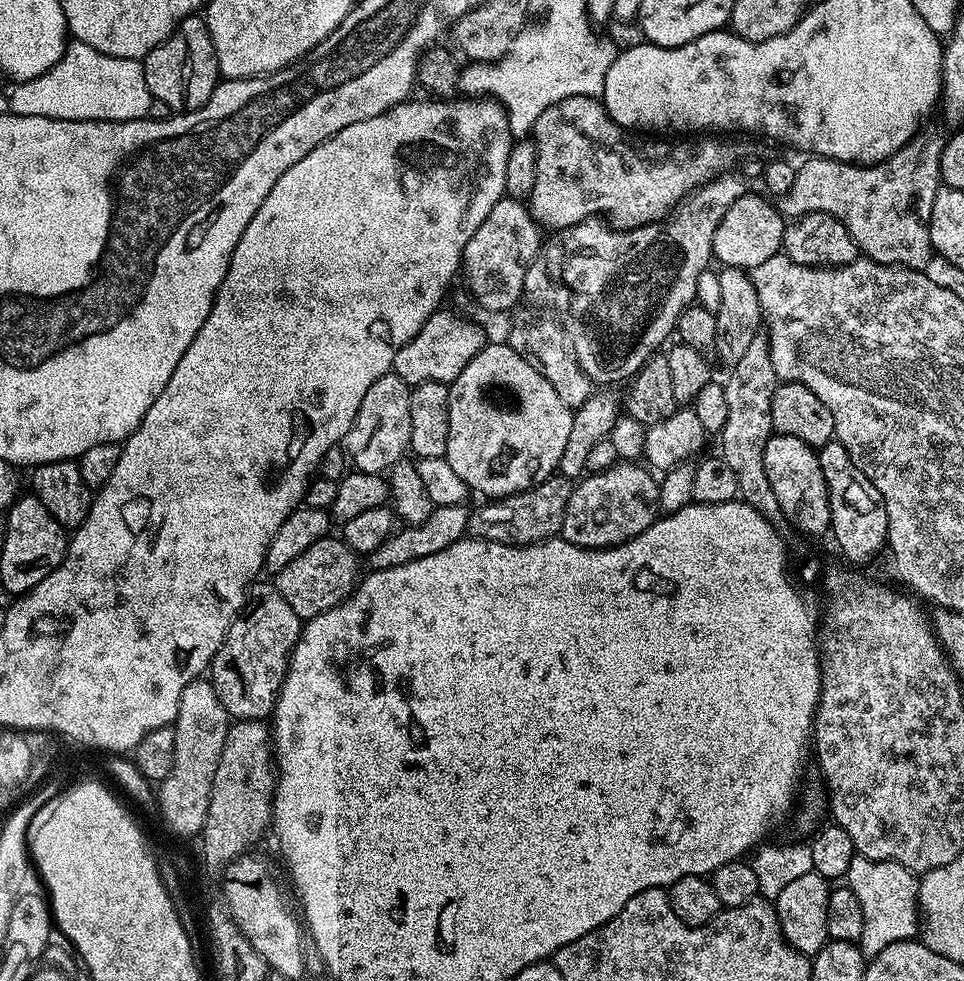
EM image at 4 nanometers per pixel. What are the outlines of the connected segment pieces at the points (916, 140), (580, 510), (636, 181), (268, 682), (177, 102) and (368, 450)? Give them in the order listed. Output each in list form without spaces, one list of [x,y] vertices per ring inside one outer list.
[[[917,131],[906,146],[878,164],[848,164],[845,160],[833,160],[826,156],[812,156],[797,167],[794,186],[785,196],[779,197],[778,207],[785,217],[795,218],[811,212],[830,214],[838,218],[850,230],[854,242],[867,259],[879,264],[899,264],[902,268],[923,270],[934,253],[930,242],[930,206],[934,206],[934,194],[940,183],[941,137],[932,132]]]
[[[617,462],[605,472],[585,475],[572,489],[559,535],[572,544],[577,544],[579,548],[613,548],[615,544],[624,544],[650,527],[658,519],[660,486],[657,477],[652,477],[653,473],[647,467],[639,468],[637,464]]]
[[[571,96],[546,109],[530,133],[536,141],[538,178],[534,178],[534,190],[526,203],[537,224],[548,230],[573,227],[597,214],[606,214],[613,229],[655,224],[699,186],[735,169],[732,167],[744,152],[742,145],[727,144],[724,140],[700,140],[697,144],[676,144],[671,148],[660,140],[643,140],[636,135],[640,134],[612,121],[603,103],[591,96]]]
[[[260,583],[249,584],[244,609],[234,618],[210,665],[210,679],[218,698],[229,717],[236,720],[271,717],[280,683],[288,671],[289,655],[300,641],[302,631],[300,616],[290,610],[290,602],[278,594],[275,583]]]
[[[200,14],[188,16],[181,24],[177,24],[165,40],[148,52],[142,63],[146,86],[150,86],[152,98],[162,99],[176,114],[195,112],[202,107],[212,97],[212,92],[221,79],[208,21]]]
[[[393,371],[378,378],[378,382],[366,390],[366,398],[362,398],[362,406],[358,406],[358,414],[354,414],[354,422],[342,441],[355,471],[384,474],[405,459],[410,448],[411,393],[410,385]]]

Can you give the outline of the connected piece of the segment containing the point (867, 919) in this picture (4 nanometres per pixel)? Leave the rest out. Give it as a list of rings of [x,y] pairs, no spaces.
[[[857,854],[851,860],[846,884],[858,898],[863,912],[862,938],[859,946],[865,957],[873,958],[884,948],[908,940],[919,931],[919,877],[900,863],[868,859]]]

